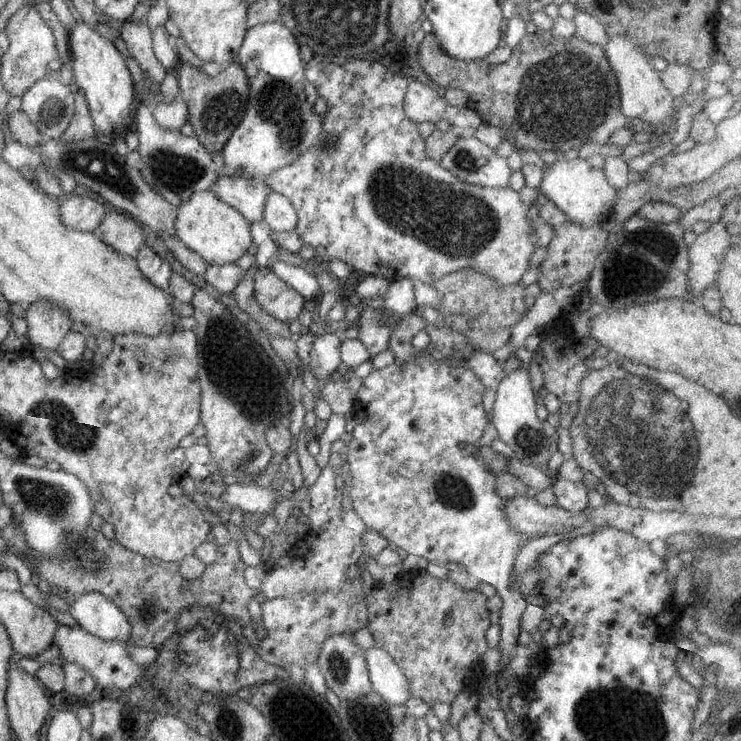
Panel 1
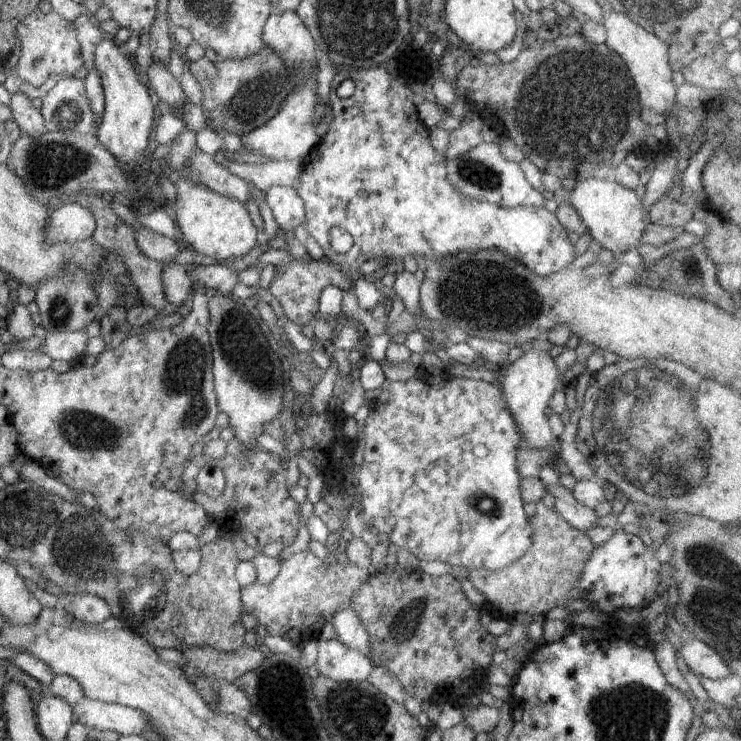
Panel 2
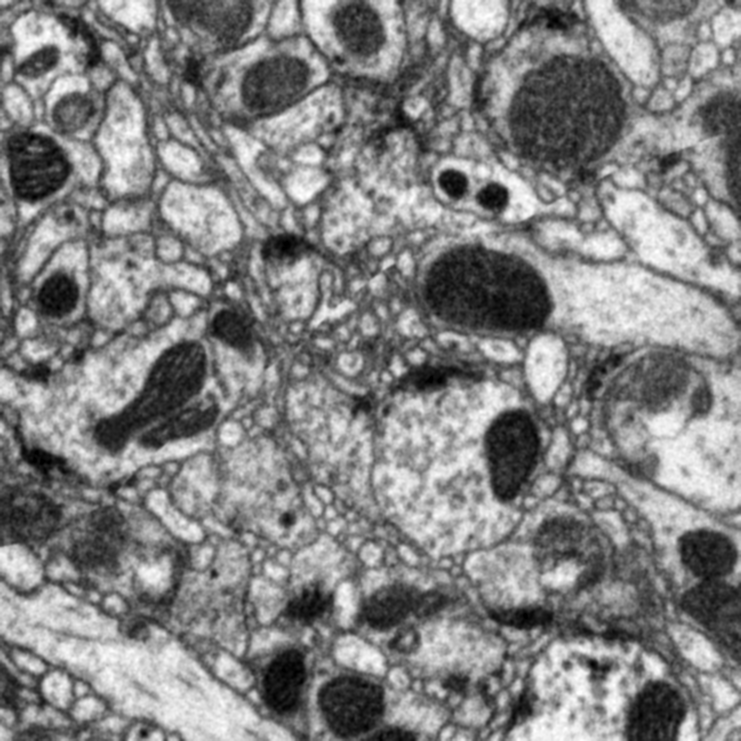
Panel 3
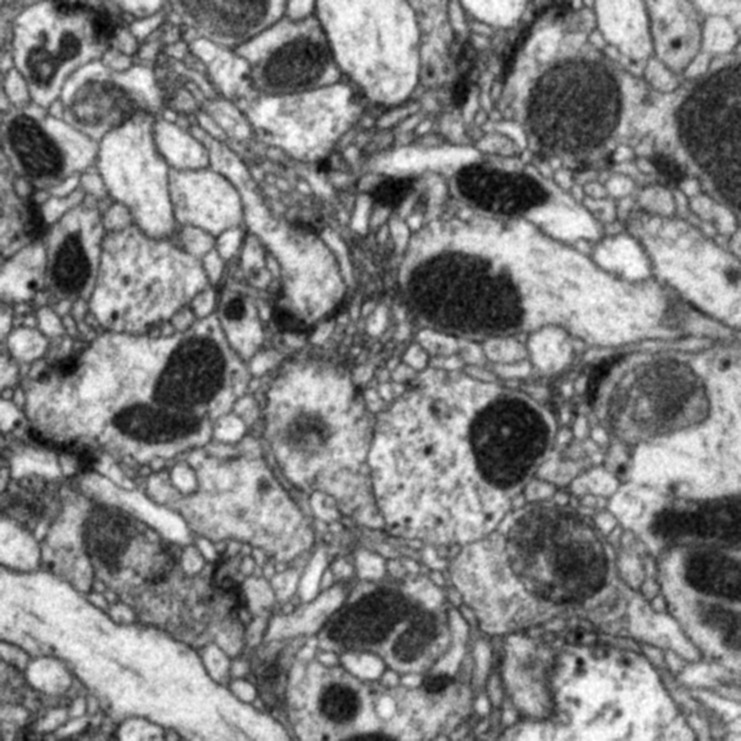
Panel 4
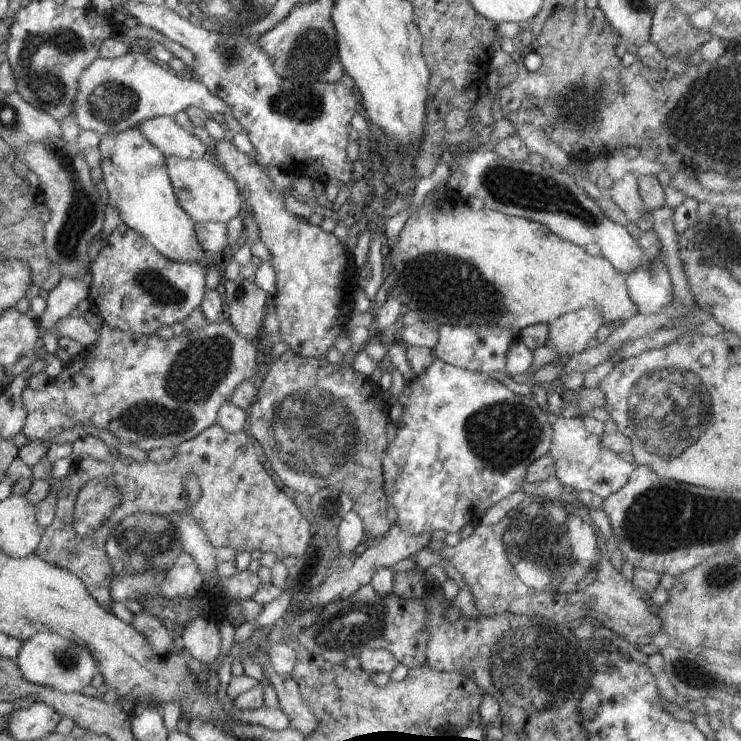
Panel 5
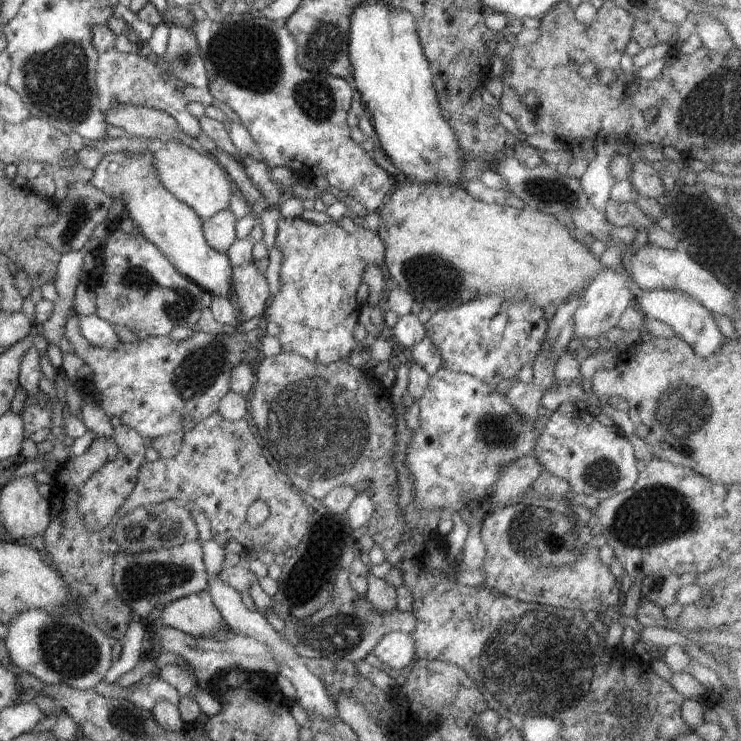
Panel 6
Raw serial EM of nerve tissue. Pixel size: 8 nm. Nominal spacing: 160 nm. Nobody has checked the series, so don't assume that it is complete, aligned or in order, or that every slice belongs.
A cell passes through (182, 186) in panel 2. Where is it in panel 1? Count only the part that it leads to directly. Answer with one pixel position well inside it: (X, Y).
(220, 234)

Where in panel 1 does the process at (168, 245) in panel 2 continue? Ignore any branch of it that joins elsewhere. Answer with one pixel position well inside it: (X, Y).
(118, 230)

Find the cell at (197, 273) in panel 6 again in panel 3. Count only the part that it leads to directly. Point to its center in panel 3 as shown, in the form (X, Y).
(129, 160)

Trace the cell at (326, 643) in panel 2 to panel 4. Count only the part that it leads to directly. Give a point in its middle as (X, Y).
(366, 667)

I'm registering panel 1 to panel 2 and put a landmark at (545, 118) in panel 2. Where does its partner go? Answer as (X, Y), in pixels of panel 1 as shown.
(534, 114)

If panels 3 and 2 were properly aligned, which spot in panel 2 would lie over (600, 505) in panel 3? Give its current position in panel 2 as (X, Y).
(593, 509)

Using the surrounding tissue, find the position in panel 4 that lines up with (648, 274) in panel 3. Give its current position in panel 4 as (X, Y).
(641, 278)

